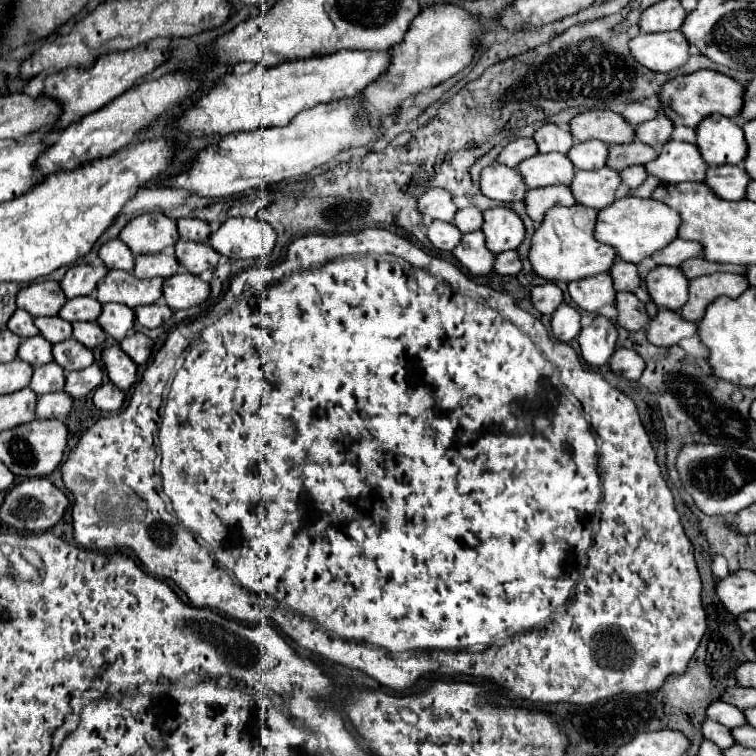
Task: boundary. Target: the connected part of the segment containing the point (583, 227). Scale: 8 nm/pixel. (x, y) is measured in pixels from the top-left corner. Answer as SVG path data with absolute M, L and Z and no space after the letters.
M573 205L573 207L553 207L549 213L545 213L545 221L537 227L529 259L533 263L533 271L549 281L577 281L591 275L605 273L613 267L617 253L611 245L605 245L595 239L595 225L597 225L597 209L585 207L585 205Z

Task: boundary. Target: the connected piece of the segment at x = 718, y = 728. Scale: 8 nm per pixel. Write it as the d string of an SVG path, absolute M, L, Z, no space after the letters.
M715 721L703 723L703 737L713 739L713 743L717 743L721 749L729 749L735 743L735 737L731 737L731 729L727 729L725 725L715 723Z

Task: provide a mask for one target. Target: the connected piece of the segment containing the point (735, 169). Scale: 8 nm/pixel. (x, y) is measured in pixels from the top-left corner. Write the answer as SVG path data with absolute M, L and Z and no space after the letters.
M719 165L709 167L705 183L723 199L739 201L745 199L747 185L751 177L745 173L743 165Z

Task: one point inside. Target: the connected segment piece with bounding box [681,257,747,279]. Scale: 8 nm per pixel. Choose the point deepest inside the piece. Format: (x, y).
(696, 267)

